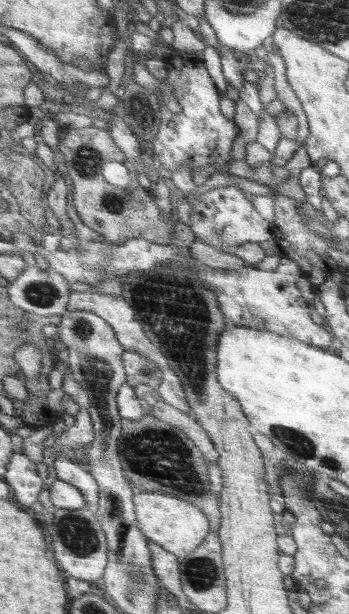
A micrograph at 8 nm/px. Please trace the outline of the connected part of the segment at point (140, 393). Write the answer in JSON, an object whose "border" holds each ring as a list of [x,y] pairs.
{"border":[[[145,386],[135,387],[137,399],[145,410],[145,414],[152,414],[158,420],[162,420],[184,431],[184,434],[194,442],[196,448],[204,454],[207,464],[217,462],[220,456],[215,443],[207,432],[202,430],[201,423],[190,417],[185,411],[178,410],[177,407],[170,406],[157,390],[146,388]]]}

